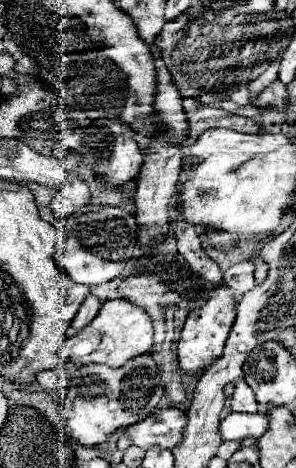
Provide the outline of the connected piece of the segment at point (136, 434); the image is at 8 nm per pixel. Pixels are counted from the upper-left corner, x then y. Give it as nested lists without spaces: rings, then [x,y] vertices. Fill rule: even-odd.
[[[167,406],[147,416],[145,420],[119,430],[119,434],[125,434],[135,446],[143,450],[151,446],[171,450],[173,446],[177,446],[177,440],[181,440],[185,424],[187,424],[185,412],[181,412],[177,406]]]

